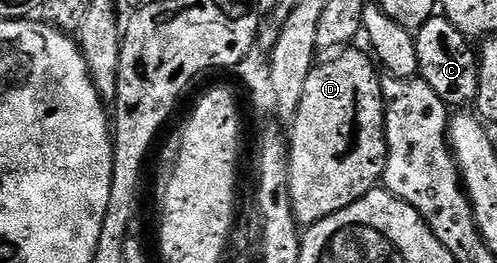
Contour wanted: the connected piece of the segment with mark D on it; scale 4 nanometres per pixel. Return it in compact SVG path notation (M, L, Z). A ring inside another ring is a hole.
M350 46L339 51L327 64L315 63L314 69L308 74L308 82L304 82L304 98L300 98L300 106L292 117L294 129L288 132L288 151L290 154L290 197L292 198L292 210L299 225L309 226L352 206L364 194L368 194L374 188L379 187L382 175L386 169L386 103L382 97L382 82L379 69L375 61L365 51L357 52L357 47Z

